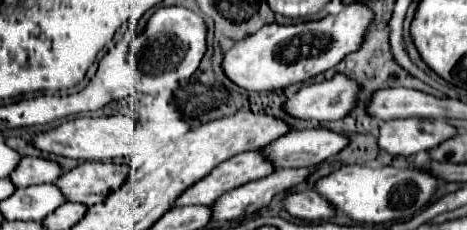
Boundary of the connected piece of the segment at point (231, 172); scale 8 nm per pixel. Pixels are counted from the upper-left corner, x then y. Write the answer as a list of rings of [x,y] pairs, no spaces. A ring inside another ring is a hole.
[[[245,152],[237,154],[221,166],[213,170],[213,174],[205,176],[197,184],[193,184],[187,192],[183,192],[175,206],[187,206],[187,204],[203,204],[203,206],[213,206],[213,202],[223,196],[229,190],[235,190],[247,182],[259,180],[275,172],[275,166],[267,162],[263,152]]]

